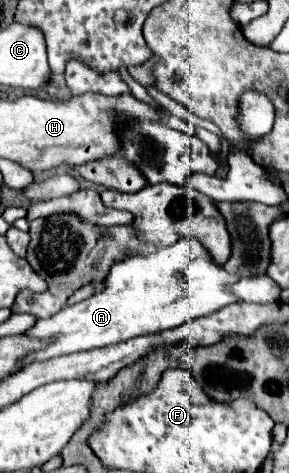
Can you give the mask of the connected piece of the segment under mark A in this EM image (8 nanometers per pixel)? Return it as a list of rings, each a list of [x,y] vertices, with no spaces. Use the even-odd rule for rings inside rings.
[[[182,238],[150,256],[128,258],[112,266],[102,292],[96,292],[74,306],[62,308],[52,318],[38,320],[38,324],[26,334],[36,338],[56,336],[56,340],[48,348],[26,356],[22,364],[102,348],[120,340],[130,340],[134,336],[170,330],[200,316],[210,316],[228,304],[240,302],[230,292],[230,286],[238,280],[240,276],[226,272],[224,266],[218,266],[212,260],[212,256],[196,238]]]

